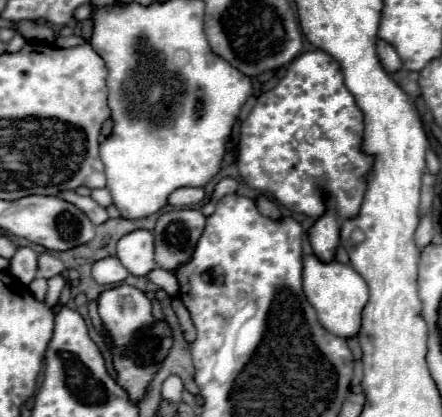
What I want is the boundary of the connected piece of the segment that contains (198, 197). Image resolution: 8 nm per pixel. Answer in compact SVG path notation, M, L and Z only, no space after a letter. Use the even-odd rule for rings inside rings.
M181 187L171 193L169 203L175 207L191 207L205 201L205 189L193 189L193 187Z

